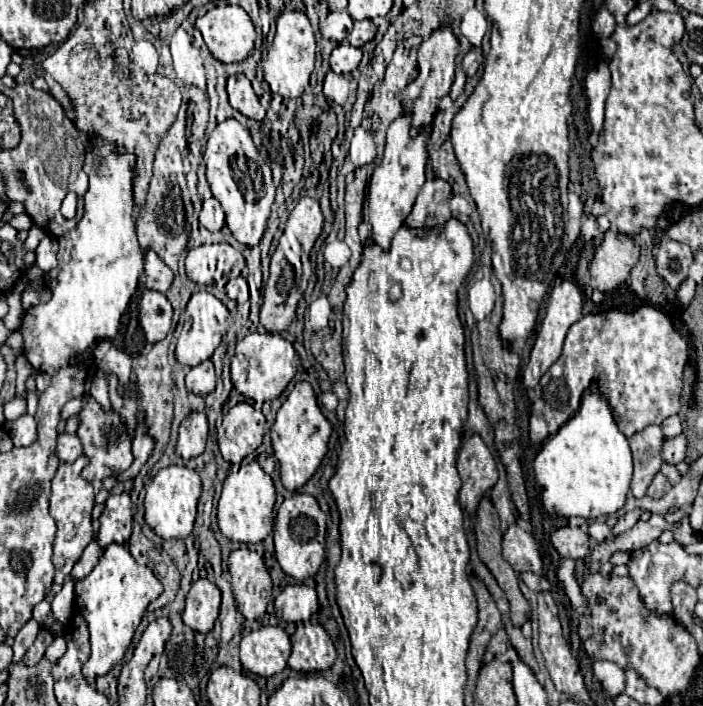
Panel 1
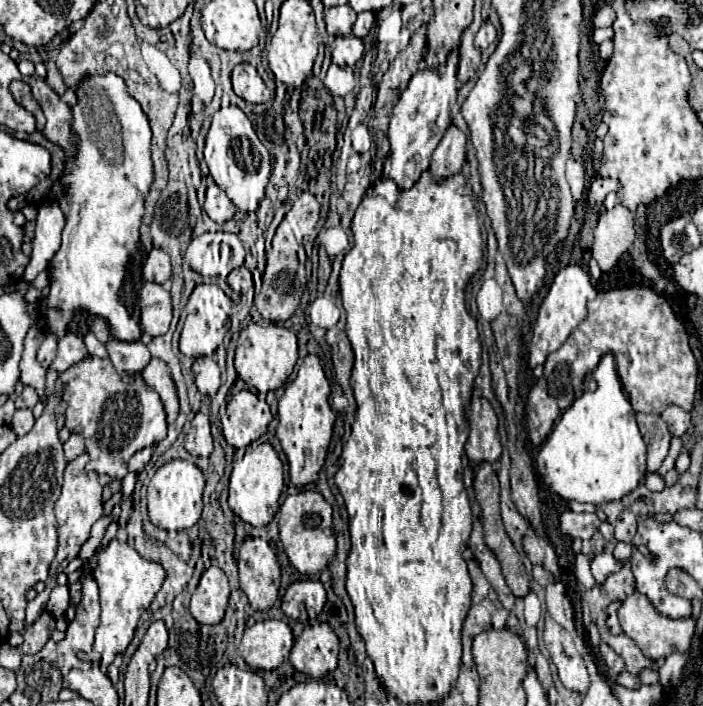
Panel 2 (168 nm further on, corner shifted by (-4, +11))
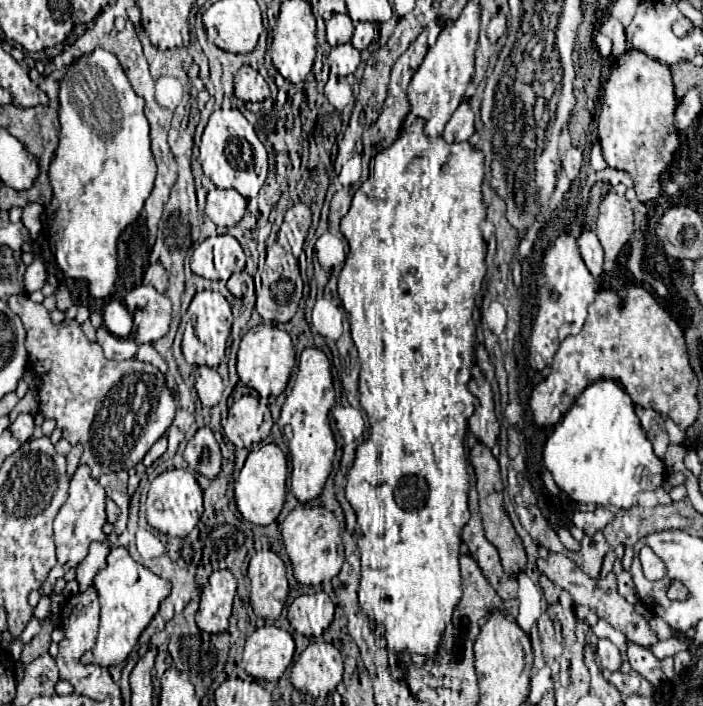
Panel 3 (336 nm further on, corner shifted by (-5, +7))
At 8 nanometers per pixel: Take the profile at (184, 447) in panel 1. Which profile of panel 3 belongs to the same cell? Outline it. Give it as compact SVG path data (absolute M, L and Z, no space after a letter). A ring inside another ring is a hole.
M209 428L197 430L197 434L187 442L183 456L189 468L193 468L195 472L199 472L209 480L221 474L221 466L223 466L221 448Z

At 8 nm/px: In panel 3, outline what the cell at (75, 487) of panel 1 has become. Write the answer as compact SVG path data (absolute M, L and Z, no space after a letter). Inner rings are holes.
M79 466L77 472L71 478L71 486L69 486L69 498L65 500L65 504L61 506L57 518L55 518L55 546L57 546L57 564L51 568L45 584L43 584L43 592L51 594L53 586L59 578L63 578L63 574L69 568L75 568L85 556L87 556L87 548L91 542L105 542L107 536L103 532L103 524L107 522L105 516L105 490L103 486L91 478L89 474L89 466Z

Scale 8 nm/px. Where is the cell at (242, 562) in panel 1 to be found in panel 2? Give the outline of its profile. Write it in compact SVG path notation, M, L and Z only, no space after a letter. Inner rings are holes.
M250 538L238 554L240 590L248 596L252 610L274 606L280 588L280 564L274 550L262 538Z

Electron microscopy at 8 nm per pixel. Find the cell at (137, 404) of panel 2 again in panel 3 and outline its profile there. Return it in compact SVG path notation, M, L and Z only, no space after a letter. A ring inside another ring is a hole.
M11 296L9 308L23 320L27 338L25 348L29 356L29 368L35 372L39 380L39 412L43 418L53 418L57 428L61 430L61 438L71 444L83 444L81 464L91 468L91 476L99 478L109 472L131 470L137 466L149 448L167 432L175 416L175 398L169 386L165 384L165 374L149 362L139 360L123 360L115 362L103 356L103 350L97 342L87 340L77 320L65 320L61 324L53 324L49 310L43 304L35 304L29 296Z

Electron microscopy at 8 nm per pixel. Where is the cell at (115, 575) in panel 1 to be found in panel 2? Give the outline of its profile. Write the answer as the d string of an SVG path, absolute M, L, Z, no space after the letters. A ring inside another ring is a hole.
M116 538L102 550L98 558L98 568L92 572L94 580L100 588L100 604L102 604L102 616L100 624L96 628L96 642L94 642L94 662L100 664L102 670L106 670L116 654L122 654L128 644L134 638L136 624L142 616L142 612L150 606L156 592L162 588L162 582L166 578L164 568L158 562L146 560L140 556L132 546L120 544Z

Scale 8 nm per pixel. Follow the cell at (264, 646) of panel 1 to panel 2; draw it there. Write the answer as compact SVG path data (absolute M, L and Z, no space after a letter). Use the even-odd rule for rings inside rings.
M262 620L246 628L240 650L250 668L276 670L290 654L294 636L284 620Z

